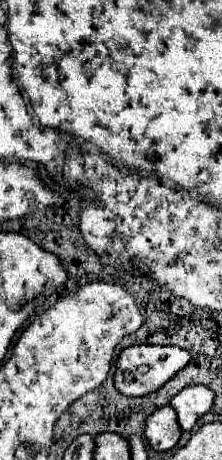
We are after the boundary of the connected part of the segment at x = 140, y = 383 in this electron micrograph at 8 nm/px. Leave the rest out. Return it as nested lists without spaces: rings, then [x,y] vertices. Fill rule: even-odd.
[[[130,346],[126,350],[122,350],[118,364],[116,364],[116,372],[114,372],[114,386],[130,396],[130,398],[138,398],[138,396],[146,396],[150,392],[156,392],[160,386],[164,386],[174,374],[178,374],[188,362],[190,362],[190,352],[178,348],[178,346]],[[124,374],[132,374],[134,380],[126,382]]]

